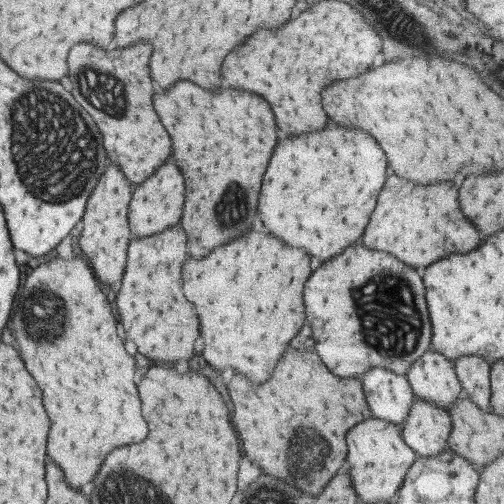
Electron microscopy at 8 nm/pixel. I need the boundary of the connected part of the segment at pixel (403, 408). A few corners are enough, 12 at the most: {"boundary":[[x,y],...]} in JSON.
{"boundary":[[373,366],[361,380],[371,414],[403,426],[407,377]]}

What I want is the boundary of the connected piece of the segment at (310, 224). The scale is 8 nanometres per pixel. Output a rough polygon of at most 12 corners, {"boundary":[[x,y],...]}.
{"boundary":[[372,136],[282,140],[260,218],[318,262],[364,232],[386,182]]}

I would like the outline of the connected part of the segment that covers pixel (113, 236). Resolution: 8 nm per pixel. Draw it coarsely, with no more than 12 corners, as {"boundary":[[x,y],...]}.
{"boundary":[[116,166],[87,200],[78,244],[104,284],[120,282],[133,237],[131,182]]}

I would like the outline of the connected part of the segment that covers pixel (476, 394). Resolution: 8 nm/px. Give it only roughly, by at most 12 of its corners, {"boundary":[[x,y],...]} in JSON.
{"boundary":[[471,354],[454,360],[464,393],[491,410],[490,364]]}

